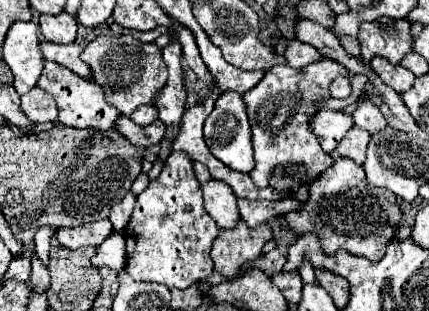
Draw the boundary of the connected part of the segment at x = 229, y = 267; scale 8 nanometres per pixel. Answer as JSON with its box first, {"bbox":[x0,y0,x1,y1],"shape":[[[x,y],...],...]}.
{"bbox":[211,220,271,280],"shape":[[[241,220],[233,230],[221,230],[211,250],[215,272],[227,280],[235,278],[245,262],[261,256],[261,248],[267,240],[271,240],[271,228],[267,224],[249,228]]]}

